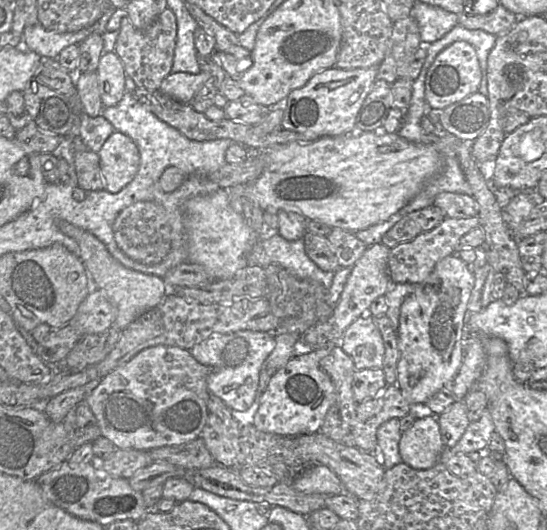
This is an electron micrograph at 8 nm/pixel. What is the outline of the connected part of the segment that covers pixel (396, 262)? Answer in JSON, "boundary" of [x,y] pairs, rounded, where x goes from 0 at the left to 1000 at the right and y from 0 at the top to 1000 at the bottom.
{"boundary":[[[872,408],[861,411],[815,409],[786,436],[762,443],[757,451],[731,458],[713,470],[709,485],[709,519],[717,534],[764,536],[775,530],[810,487],[832,477],[841,449],[865,430],[876,428]]]}

